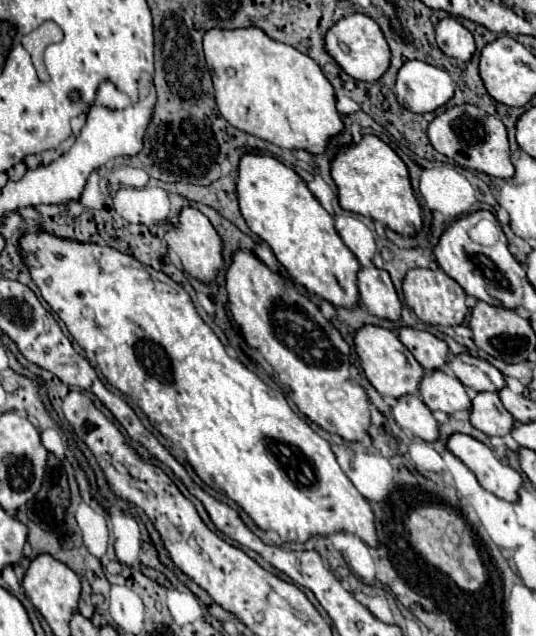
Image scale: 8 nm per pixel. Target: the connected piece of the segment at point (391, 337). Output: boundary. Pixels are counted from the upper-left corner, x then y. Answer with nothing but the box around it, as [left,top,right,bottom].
[356,326,424,398]

